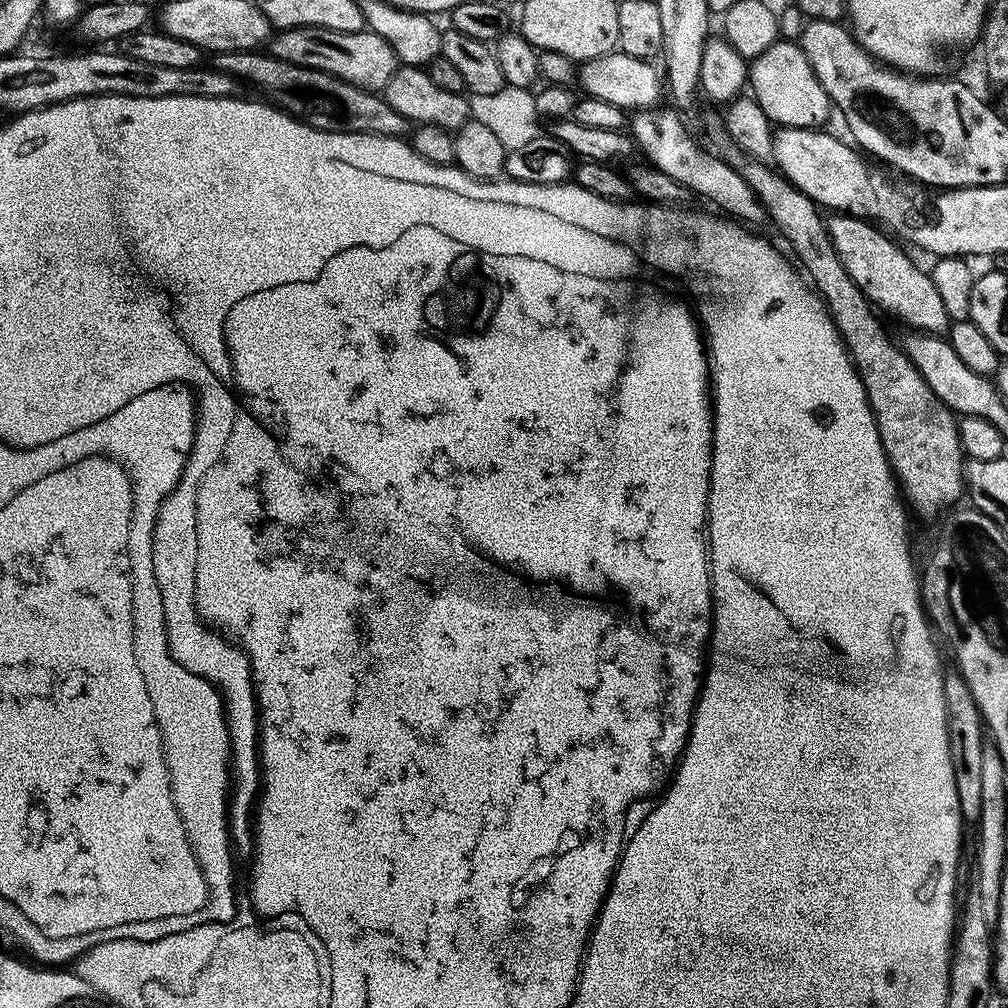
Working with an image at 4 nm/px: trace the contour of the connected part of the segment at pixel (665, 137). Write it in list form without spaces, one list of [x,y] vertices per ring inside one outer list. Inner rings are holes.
[[[653,106],[647,110],[640,110],[630,120],[630,135],[637,149],[642,153],[643,158],[651,167],[668,174],[692,192],[700,196],[709,196],[712,200],[724,204],[724,208],[731,217],[741,218],[745,216],[748,220],[756,220],[762,216],[762,209],[759,200],[750,190],[747,182],[735,172],[727,159],[711,156],[704,148],[696,145],[694,137],[688,133],[684,120],[675,107],[660,108]],[[680,115],[680,116],[679,116]],[[632,124],[632,128],[631,128]]]

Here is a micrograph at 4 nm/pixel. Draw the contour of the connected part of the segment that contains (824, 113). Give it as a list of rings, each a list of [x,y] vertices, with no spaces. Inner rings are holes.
[[[778,38],[766,50],[762,50],[762,54],[751,61],[748,84],[751,95],[773,125],[814,129],[827,125],[824,123],[828,120],[830,109],[828,95],[814,74],[814,66],[810,66],[806,54],[802,54],[799,43]]]

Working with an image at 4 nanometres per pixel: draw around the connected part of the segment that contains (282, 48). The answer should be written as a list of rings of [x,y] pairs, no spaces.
[[[286,28],[271,37],[270,55],[294,66],[325,72],[377,94],[383,93],[398,67],[394,50],[384,38],[371,30],[335,32],[329,28]]]

